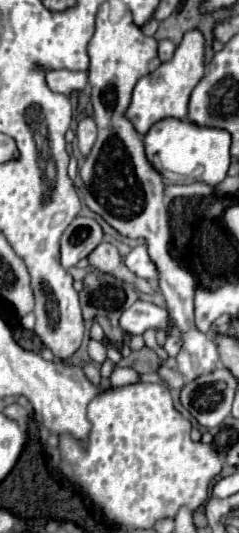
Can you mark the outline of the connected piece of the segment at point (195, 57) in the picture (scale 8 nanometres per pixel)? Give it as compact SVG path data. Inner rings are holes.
M192 29L184 33L170 61L162 63L154 73L142 77L136 83L126 117L134 123L136 131L142 135L160 119L166 119L166 117L184 119L188 113L190 93L196 87L196 83L202 79L202 75L204 75L204 35L198 29Z

